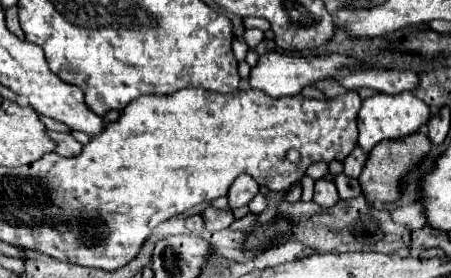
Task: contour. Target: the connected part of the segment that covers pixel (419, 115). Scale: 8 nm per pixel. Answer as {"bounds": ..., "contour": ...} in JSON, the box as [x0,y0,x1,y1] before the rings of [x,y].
{"bounds":[358,93,430,151],"contour":[[[412,93],[372,95],[366,101],[362,101],[362,107],[358,111],[358,129],[360,129],[358,145],[364,151],[372,151],[372,147],[376,143],[380,143],[382,139],[398,139],[398,137],[416,133],[424,123],[428,123],[428,119],[430,119],[428,105],[424,101],[420,101],[418,97],[414,97]]]}

